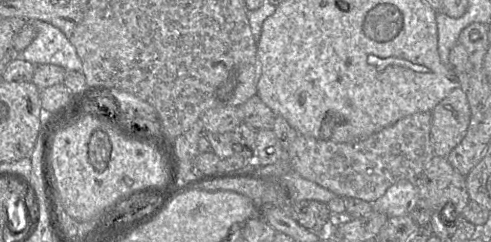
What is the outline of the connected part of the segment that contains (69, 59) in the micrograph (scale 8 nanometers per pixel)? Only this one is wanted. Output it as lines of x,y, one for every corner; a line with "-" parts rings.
28,20
37,31
31,44
20,56
34,65
53,64
66,71
83,73
82,61
75,47
65,34
50,23
41,20

